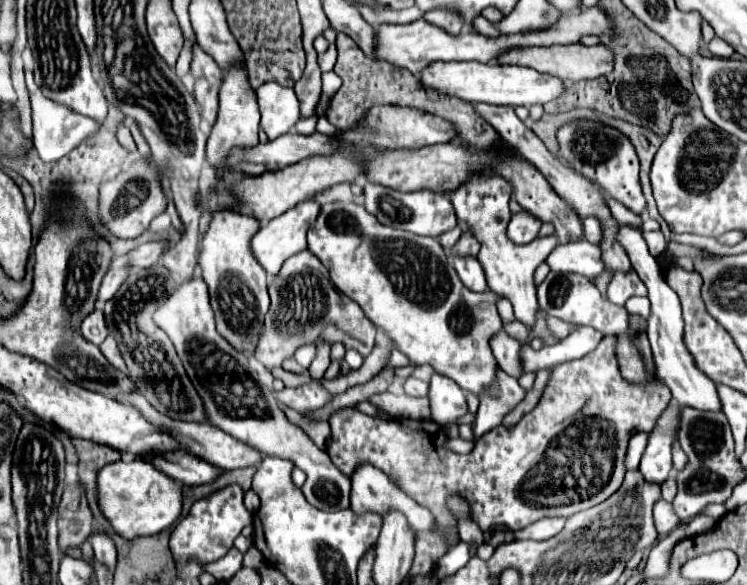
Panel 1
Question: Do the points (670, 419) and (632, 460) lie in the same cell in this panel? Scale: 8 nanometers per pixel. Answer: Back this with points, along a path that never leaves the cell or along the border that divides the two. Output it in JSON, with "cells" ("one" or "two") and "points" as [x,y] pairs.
{"cells":"two","points":[[639,468],[644,451],[647,447],[649,434]]}

